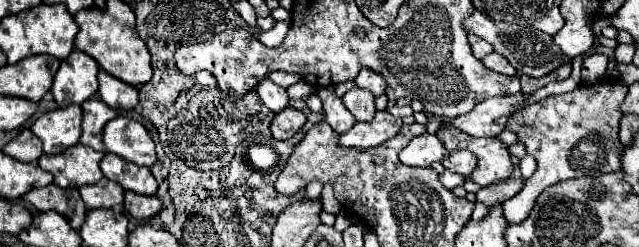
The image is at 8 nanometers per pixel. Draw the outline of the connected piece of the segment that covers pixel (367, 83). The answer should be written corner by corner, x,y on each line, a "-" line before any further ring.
369,69
359,71
359,75
355,77
355,85
357,85
357,87
361,87
361,89
371,91
375,97
383,95
383,91
385,91
385,87
387,87
385,79
383,79
379,73
369,71

